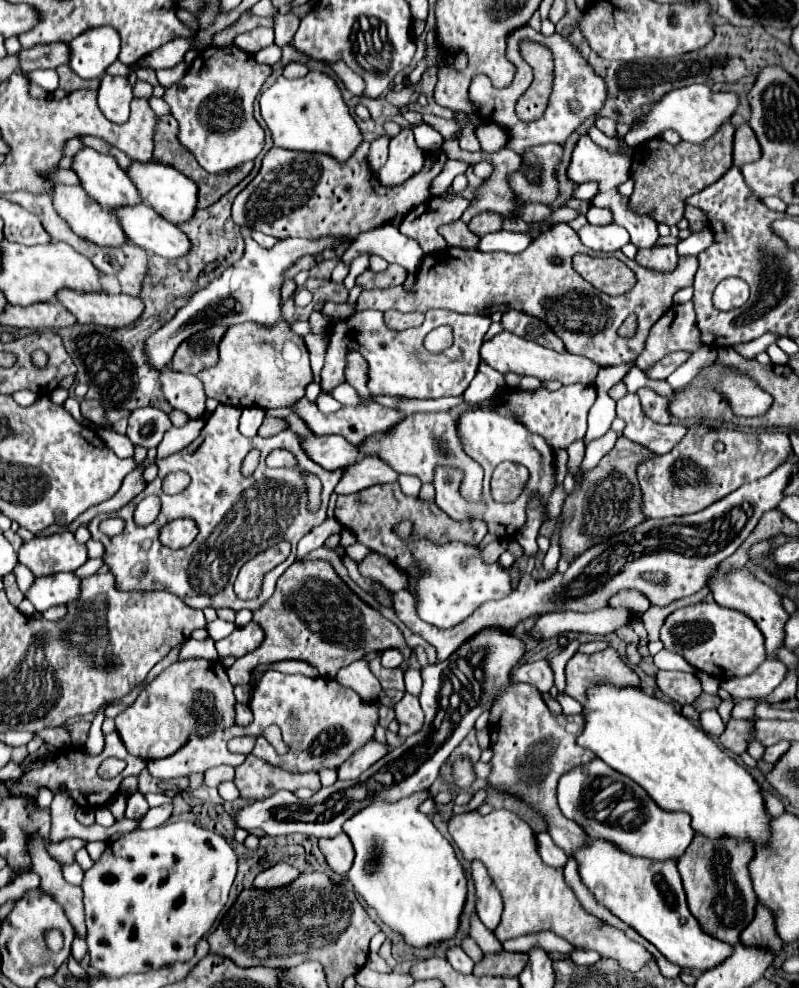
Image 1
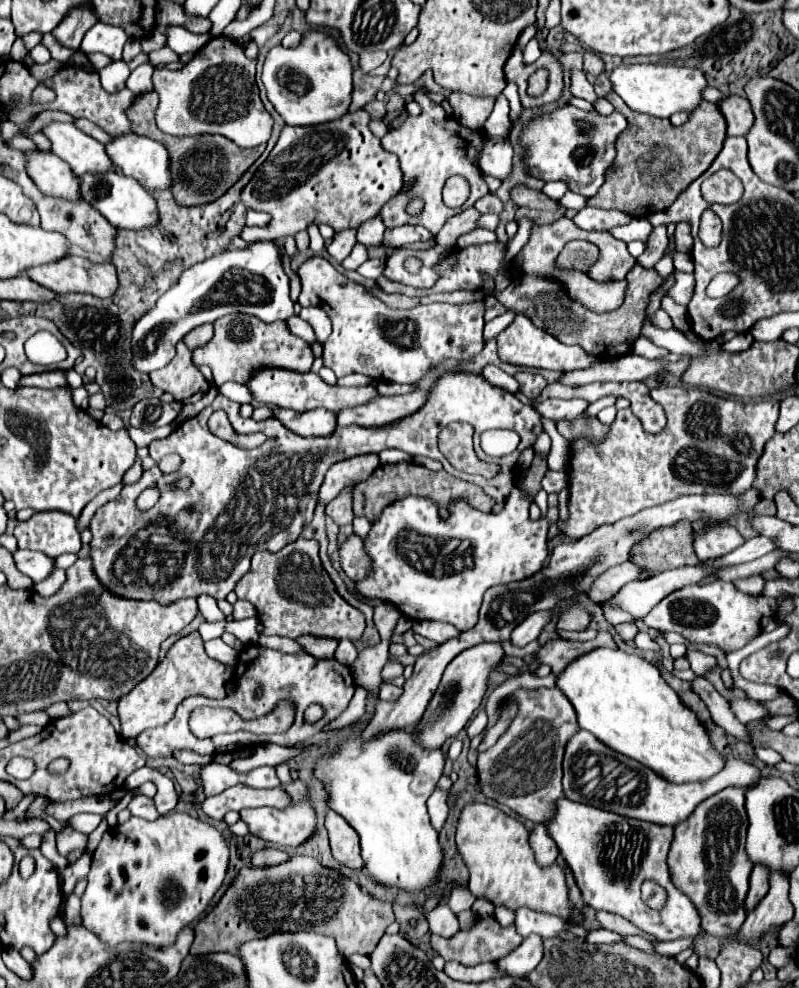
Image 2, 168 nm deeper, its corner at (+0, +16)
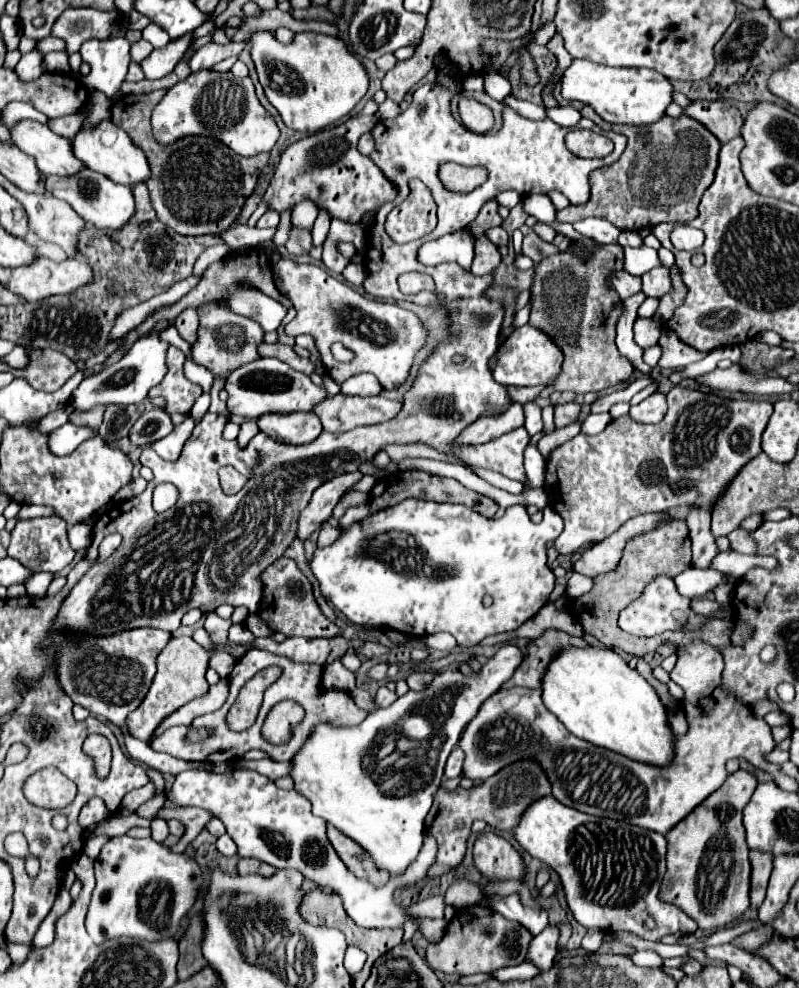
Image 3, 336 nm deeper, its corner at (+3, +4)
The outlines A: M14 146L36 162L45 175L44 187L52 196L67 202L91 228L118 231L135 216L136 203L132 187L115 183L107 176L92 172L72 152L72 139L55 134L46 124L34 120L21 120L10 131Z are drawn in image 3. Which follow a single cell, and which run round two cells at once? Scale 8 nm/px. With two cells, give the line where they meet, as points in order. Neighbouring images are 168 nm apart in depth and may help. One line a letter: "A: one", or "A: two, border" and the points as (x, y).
A: two, border (84, 167), (81, 171), (70, 175), (52, 174), (46, 177)

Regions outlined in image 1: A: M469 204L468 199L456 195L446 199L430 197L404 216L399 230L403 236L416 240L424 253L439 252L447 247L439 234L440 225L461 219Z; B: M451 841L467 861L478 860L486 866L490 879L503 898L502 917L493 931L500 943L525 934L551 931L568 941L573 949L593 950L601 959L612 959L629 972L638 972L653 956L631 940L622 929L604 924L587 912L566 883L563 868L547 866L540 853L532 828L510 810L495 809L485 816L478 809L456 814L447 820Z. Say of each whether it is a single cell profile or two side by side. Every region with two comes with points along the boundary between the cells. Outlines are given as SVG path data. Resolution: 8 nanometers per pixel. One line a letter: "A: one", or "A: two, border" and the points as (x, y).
A: one
B: one

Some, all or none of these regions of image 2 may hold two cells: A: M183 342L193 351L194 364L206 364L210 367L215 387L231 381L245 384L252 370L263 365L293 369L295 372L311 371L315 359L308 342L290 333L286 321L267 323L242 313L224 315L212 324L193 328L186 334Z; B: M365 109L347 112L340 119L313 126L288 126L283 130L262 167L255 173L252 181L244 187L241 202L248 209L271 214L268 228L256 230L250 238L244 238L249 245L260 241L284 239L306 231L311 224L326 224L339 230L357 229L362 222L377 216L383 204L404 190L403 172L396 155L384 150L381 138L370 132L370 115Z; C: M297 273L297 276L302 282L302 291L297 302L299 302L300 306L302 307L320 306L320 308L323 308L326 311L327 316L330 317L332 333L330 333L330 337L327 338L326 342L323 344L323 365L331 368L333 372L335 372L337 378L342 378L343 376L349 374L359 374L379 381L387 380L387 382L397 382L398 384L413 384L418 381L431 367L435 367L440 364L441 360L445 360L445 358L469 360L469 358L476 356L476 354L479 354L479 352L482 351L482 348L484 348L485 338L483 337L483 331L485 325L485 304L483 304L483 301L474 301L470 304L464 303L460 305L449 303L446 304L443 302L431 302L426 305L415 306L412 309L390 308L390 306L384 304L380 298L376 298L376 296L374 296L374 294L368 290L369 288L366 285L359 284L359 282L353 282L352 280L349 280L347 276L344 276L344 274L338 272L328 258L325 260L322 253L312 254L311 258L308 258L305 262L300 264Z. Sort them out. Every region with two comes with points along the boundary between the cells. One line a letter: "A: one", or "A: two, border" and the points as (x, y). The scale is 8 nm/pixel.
A: two, border (212, 324), (210, 338), (193, 351)
B: one
C: one

